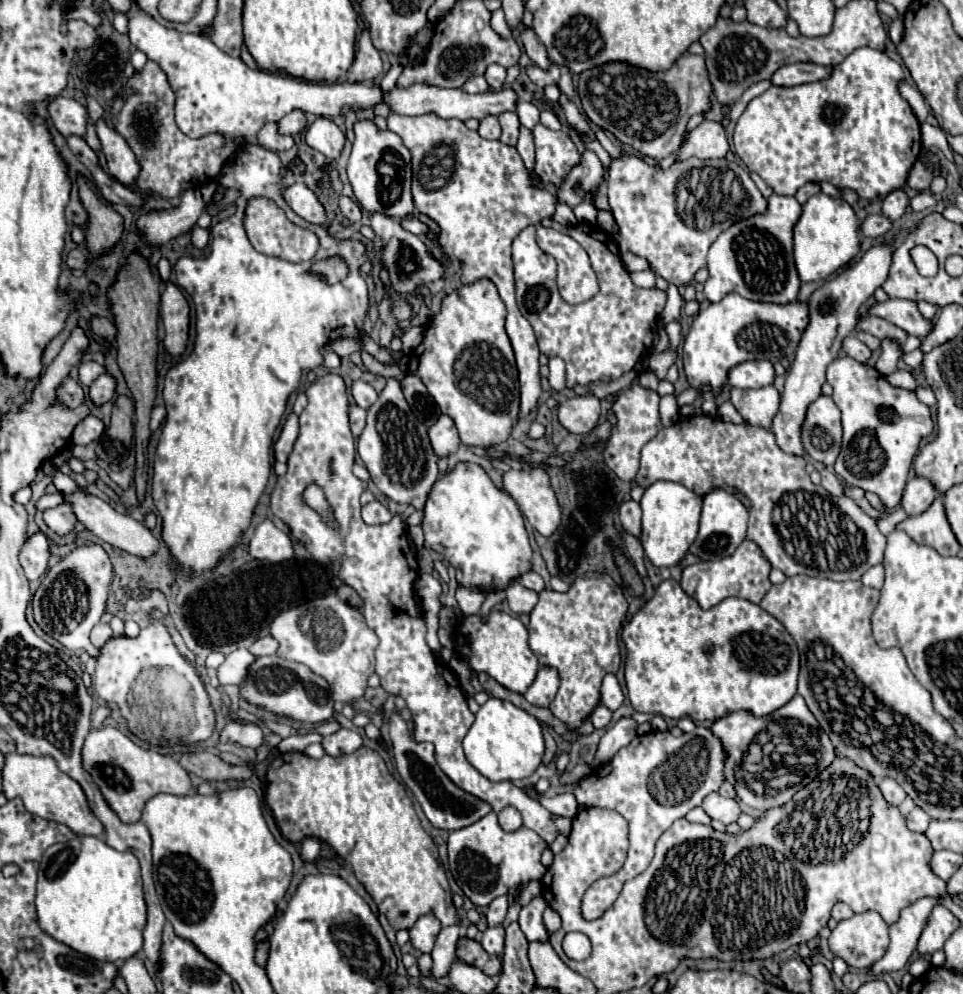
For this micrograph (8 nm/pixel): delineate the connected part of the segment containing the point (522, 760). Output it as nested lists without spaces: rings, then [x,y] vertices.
[[[490,697],[480,707],[462,745],[466,759],[490,781],[526,779],[538,769],[544,755],[544,737],[538,719],[528,715],[524,709],[518,709],[510,701],[496,697]]]

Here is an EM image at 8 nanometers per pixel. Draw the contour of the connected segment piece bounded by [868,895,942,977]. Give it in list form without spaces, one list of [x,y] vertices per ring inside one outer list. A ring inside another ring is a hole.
[[[940,895],[938,897],[922,897],[916,903],[908,905],[906,909],[902,909],[900,919],[890,925],[890,947],[884,953],[882,959],[878,959],[876,963],[872,963],[868,967],[868,975],[878,977],[880,973],[886,971],[900,971],[910,955],[916,949],[916,943],[928,923],[928,917],[932,913],[932,909],[940,903]]]

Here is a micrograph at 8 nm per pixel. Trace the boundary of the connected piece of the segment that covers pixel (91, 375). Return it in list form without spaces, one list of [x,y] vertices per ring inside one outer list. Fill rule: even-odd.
[[[84,361],[84,363],[80,365],[80,381],[82,381],[82,385],[90,385],[90,383],[92,383],[96,377],[100,377],[104,371],[106,371],[106,369],[104,369],[102,365],[92,363],[92,361]]]

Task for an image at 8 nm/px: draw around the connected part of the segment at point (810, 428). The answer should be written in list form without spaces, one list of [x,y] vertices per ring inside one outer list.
[[[820,395],[818,401],[808,407],[802,425],[802,443],[810,459],[824,463],[826,469],[834,467],[842,443],[842,425],[832,397]]]

